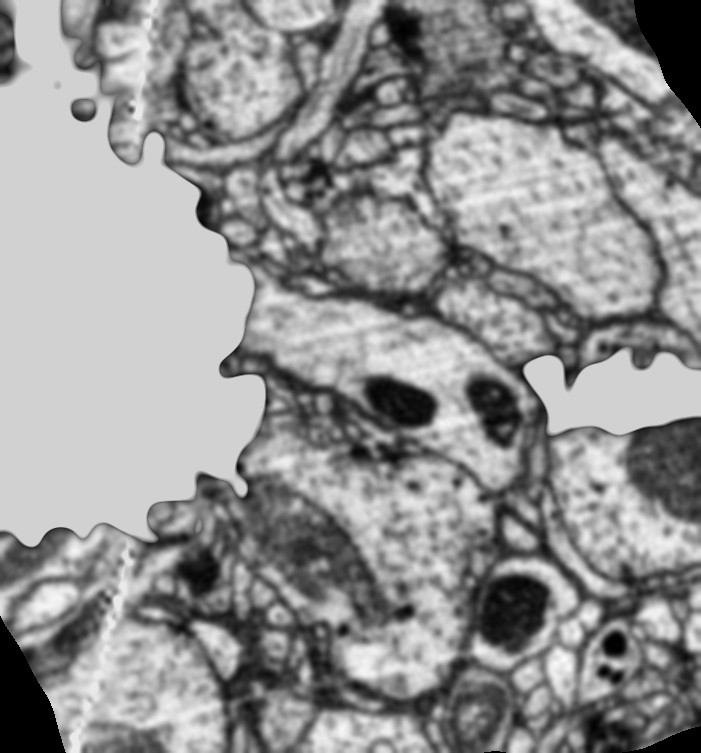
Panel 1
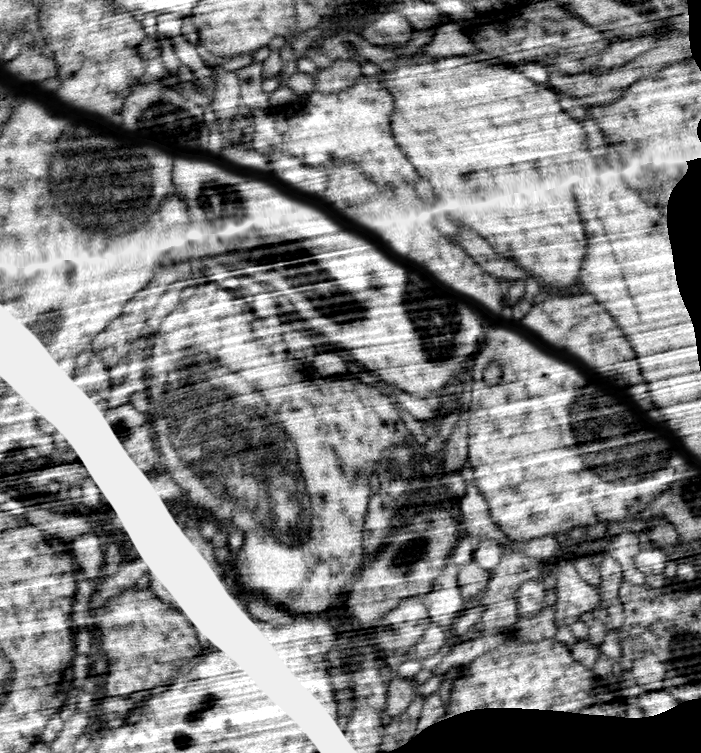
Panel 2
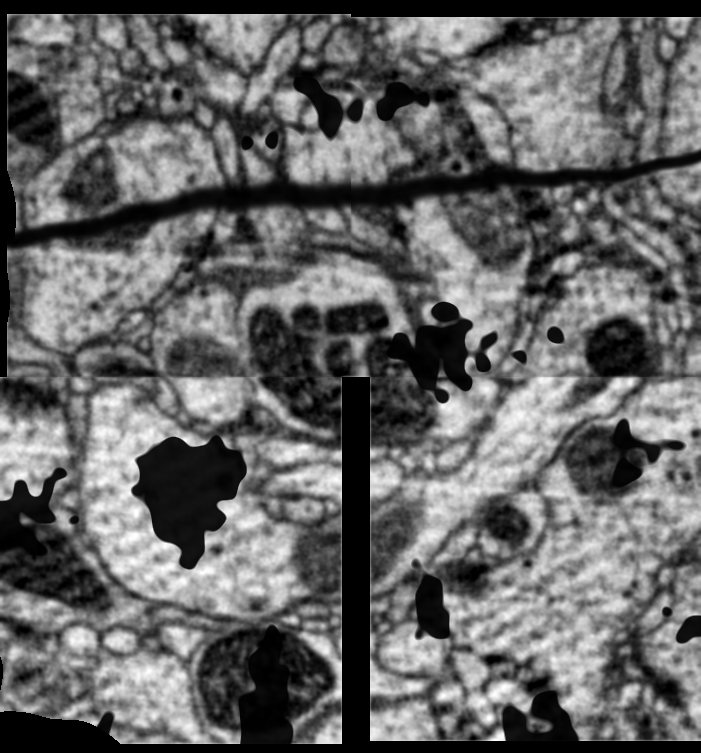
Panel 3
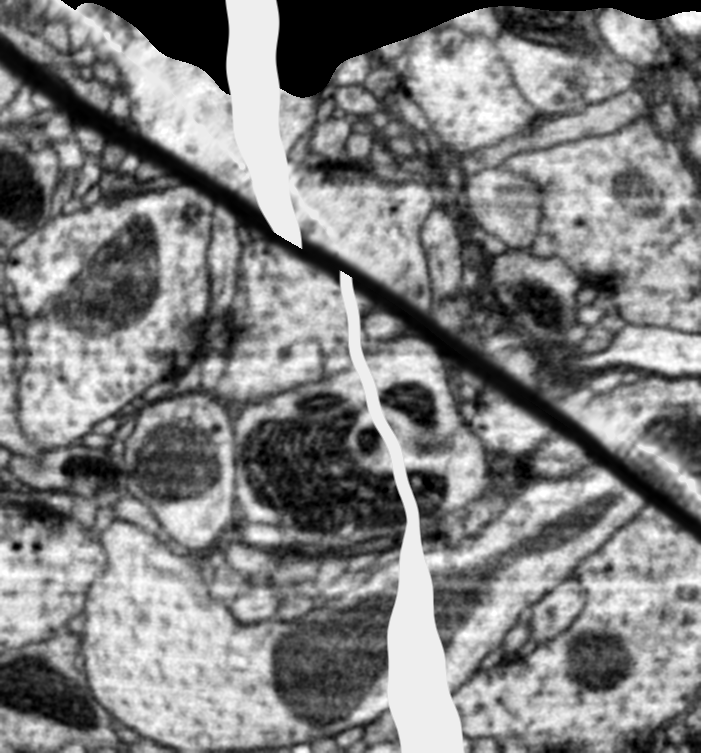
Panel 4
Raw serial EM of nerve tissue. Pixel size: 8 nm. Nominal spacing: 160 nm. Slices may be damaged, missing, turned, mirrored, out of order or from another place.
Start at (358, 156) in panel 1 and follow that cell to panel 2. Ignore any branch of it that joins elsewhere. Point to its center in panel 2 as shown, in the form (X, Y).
(338, 76)

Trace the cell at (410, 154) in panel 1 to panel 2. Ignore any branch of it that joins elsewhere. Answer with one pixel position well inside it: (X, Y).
(353, 125)

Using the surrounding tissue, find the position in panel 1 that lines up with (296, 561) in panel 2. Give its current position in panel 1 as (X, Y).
(393, 653)

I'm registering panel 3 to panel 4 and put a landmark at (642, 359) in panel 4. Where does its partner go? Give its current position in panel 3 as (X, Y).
(592, 239)

